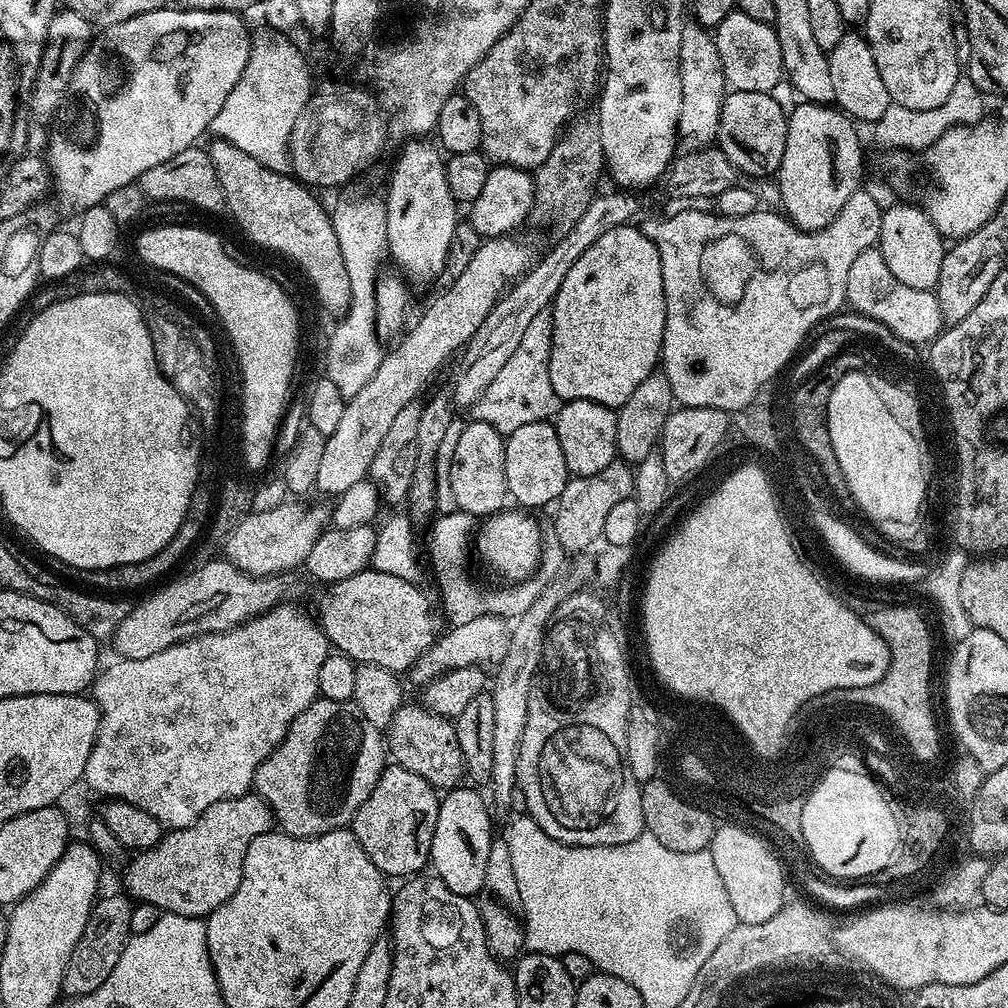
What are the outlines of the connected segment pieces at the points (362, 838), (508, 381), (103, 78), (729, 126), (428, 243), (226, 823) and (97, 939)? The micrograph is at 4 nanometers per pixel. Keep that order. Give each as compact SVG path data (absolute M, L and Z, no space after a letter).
M392 762L378 778L370 798L352 815L350 831L385 877L411 878L429 867L440 801L437 789L430 782Z
M551 307L543 308L529 321L513 356L502 366L487 386L482 398L470 409L471 417L494 426L500 435L507 436L528 422L555 419L564 403L550 383L549 360L553 340Z
M165 6L158 10L150 10L150 14L138 14L134 18L126 18L126 22L118 22L114 26L97 31L93 35L91 44L84 52L84 57L76 64L76 71L72 74L70 85L73 93L80 92L80 104L84 109L80 112L80 124L76 124L68 133L64 140L52 140L48 144L48 156L46 163L50 173L50 184L54 189L54 196L61 200L68 208L83 210L103 204L104 199L114 190L119 190L121 186L134 184L139 181L146 170L153 166L166 162L166 158L174 158L174 154L182 154L182 150L193 147L196 140L203 132L207 133L214 122L214 114L222 110L222 102L226 102L226 97L230 95L230 90L242 78L242 70L246 70L246 58L250 56L250 46L252 45L252 32L244 25L245 17L238 12L227 12L226 10L194 10L193 8L181 8L179 6Z
M729 91L722 102L715 143L734 162L741 177L766 178L777 173L786 144L788 119L785 108L773 93L762 91Z
M412 138L405 144L408 145L401 150L400 157L392 168L392 177L388 180L388 192L386 191L384 201L386 238L388 239L387 255L401 268L399 271L405 277L421 276L424 280L432 280L435 276L445 275L446 250L450 250L450 237L454 234L454 226L458 223L458 215L456 216L458 205L450 194L450 186L446 186L445 157L441 149L428 138Z
M245 794L214 802L190 826L165 831L154 847L137 851L124 872L123 891L133 901L159 908L161 913L206 918L238 890L250 842L273 828L272 811L261 796Z
M101 895L93 906L90 918L86 922L86 930L82 930L82 938L78 938L78 946L74 946L74 954L70 954L62 989L65 997L85 996L98 990L98 986L102 986L102 982L110 978L110 970L114 970L118 958L122 958L122 950L126 946L128 937L133 935L130 930L130 914L134 904L127 895L119 895Z

